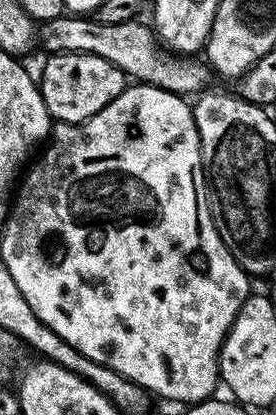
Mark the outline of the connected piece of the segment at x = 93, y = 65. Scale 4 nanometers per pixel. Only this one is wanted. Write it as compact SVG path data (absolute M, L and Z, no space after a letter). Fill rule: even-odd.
M63 52L50 54L45 60L45 68L39 75L41 96L50 116L57 123L85 123L99 109L111 105L119 93L127 86L127 76L109 60L90 55L87 52Z

